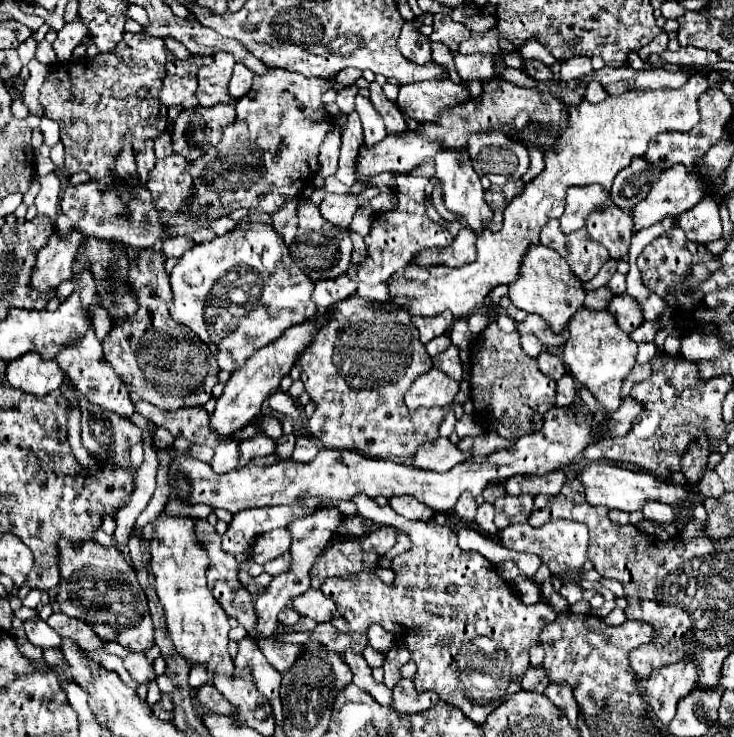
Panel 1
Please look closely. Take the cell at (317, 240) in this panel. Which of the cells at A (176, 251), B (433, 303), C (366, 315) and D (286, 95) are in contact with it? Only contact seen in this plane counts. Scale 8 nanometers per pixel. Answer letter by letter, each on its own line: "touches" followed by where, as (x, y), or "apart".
A: apart
B: apart
C: apart
D: touches (296, 226)

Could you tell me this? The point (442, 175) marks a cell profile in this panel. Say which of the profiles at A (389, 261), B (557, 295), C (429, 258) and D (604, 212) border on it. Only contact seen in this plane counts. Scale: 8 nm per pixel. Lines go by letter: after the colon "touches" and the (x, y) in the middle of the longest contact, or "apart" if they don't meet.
A: touches (434, 167)
B: apart
C: touches (471, 230)
D: apart

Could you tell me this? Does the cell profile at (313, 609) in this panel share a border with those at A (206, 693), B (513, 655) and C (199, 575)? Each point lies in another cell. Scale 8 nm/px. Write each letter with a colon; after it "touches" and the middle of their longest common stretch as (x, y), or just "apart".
A: apart
B: touches (332, 600)
C: apart

